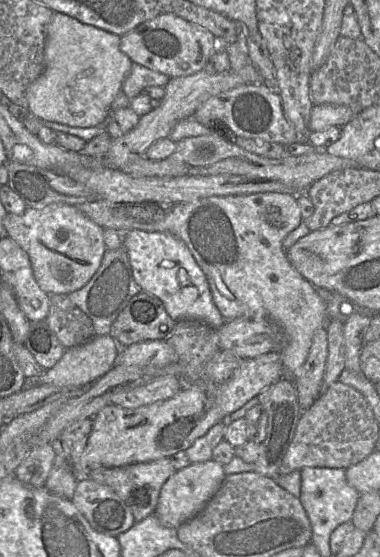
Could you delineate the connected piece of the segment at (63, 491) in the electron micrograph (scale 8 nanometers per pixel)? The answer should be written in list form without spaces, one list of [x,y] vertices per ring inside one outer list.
[[[59,438],[51,443],[55,451],[52,470],[44,484],[51,494],[71,500],[79,478],[75,474],[67,453],[62,448]]]

